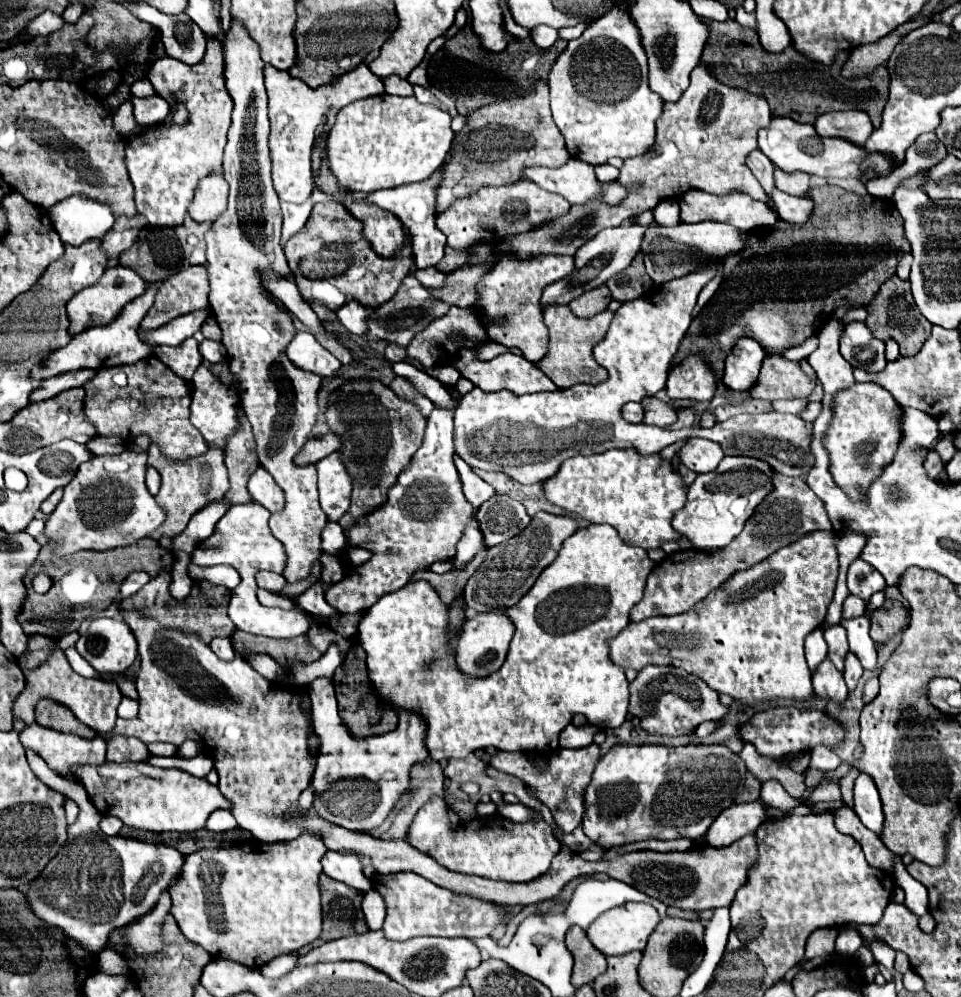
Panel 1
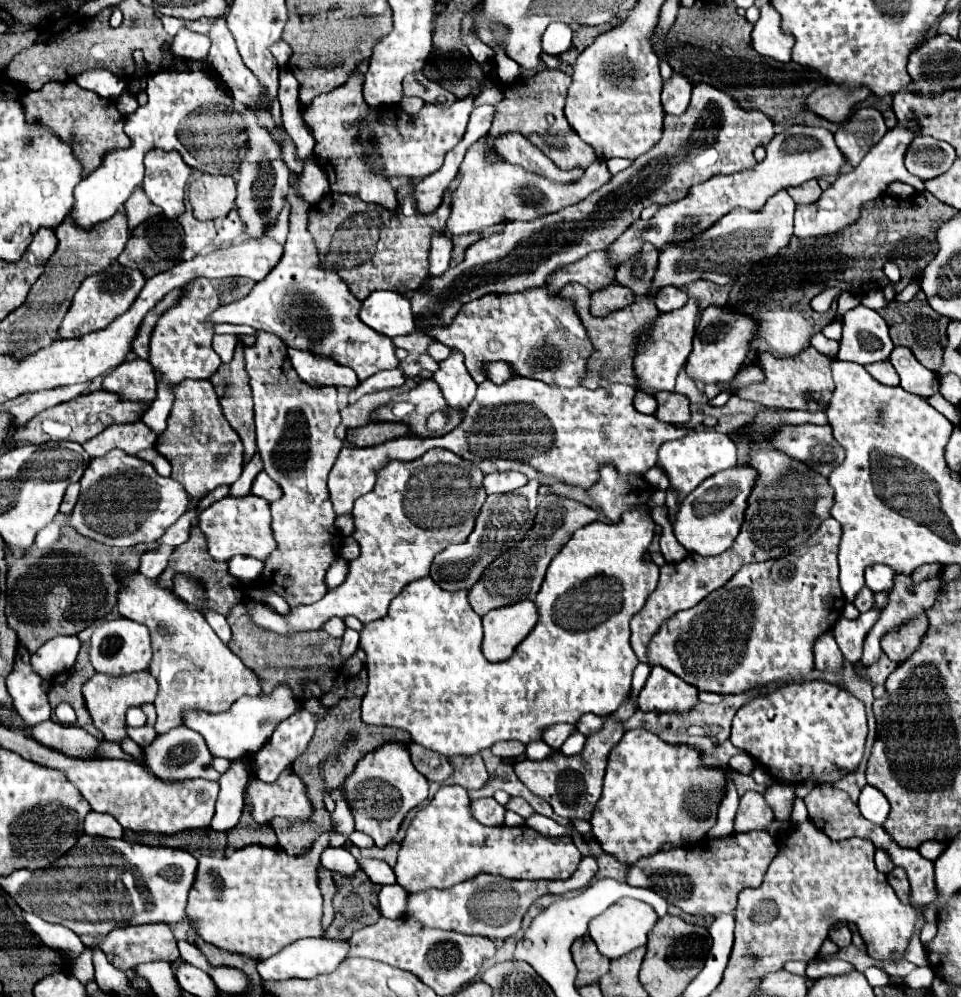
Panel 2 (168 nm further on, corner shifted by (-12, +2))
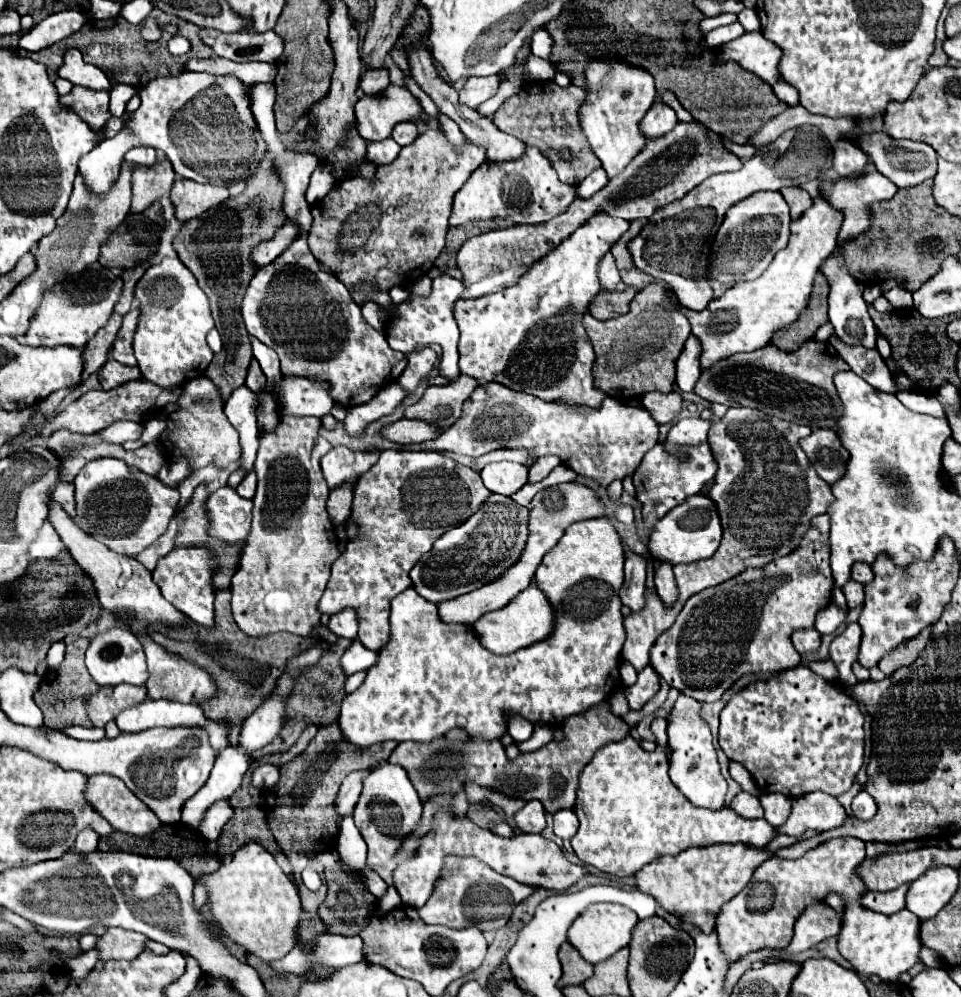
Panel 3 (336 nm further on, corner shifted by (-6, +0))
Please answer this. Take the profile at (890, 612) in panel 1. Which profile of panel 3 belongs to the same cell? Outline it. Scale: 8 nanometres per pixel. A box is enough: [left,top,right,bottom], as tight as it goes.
[879,627,931,675]

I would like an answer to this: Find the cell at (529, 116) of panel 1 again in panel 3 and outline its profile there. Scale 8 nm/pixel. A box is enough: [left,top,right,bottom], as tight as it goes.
[493,81,601,185]

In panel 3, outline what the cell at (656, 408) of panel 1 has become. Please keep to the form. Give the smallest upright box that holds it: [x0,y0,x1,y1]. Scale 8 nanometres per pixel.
[641,391,683,423]

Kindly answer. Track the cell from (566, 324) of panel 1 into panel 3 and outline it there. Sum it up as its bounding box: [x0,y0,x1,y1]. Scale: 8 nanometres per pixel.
[583,283,691,401]

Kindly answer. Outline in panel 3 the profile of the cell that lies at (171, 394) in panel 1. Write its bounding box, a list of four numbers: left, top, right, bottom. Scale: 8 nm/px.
[99,359,141,389]

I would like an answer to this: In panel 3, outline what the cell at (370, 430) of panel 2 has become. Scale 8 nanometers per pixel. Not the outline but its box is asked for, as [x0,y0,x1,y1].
[381,419,439,445]

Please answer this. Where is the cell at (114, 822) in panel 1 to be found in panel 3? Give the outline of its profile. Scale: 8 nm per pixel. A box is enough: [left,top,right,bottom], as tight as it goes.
[75,829,101,853]

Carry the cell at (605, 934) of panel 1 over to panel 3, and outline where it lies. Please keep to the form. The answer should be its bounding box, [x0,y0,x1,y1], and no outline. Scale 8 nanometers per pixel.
[569,903,639,963]

